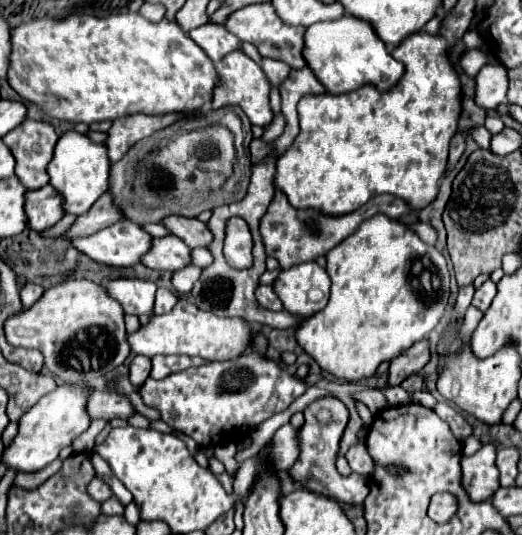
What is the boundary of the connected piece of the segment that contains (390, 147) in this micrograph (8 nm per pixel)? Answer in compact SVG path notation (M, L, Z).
M416 32L412 36L408 36L400 46L392 50L392 56L400 62L404 62L406 72L404 76L398 80L398 84L386 92L378 92L374 86L362 86L358 90L352 92L344 92L344 94L306 94L302 96L302 100L298 102L298 118L300 118L300 134L294 140L294 148L290 146L276 162L276 174L274 174L274 188L280 190L282 194L286 194L288 202L298 208L298 210L318 210L322 214L328 216L344 216L350 214L354 210L358 210L362 204L366 204L370 198L380 196L380 194L394 194L396 198L406 200L406 204L410 206L410 210L422 210L428 204L432 204L438 196L438 180L442 178L444 170L446 170L446 160L448 160L448 144L452 140L452 136L458 132L458 118L460 118L460 80L456 70L452 68L450 60L446 58L446 40L442 40L442 36L430 36L426 32Z

